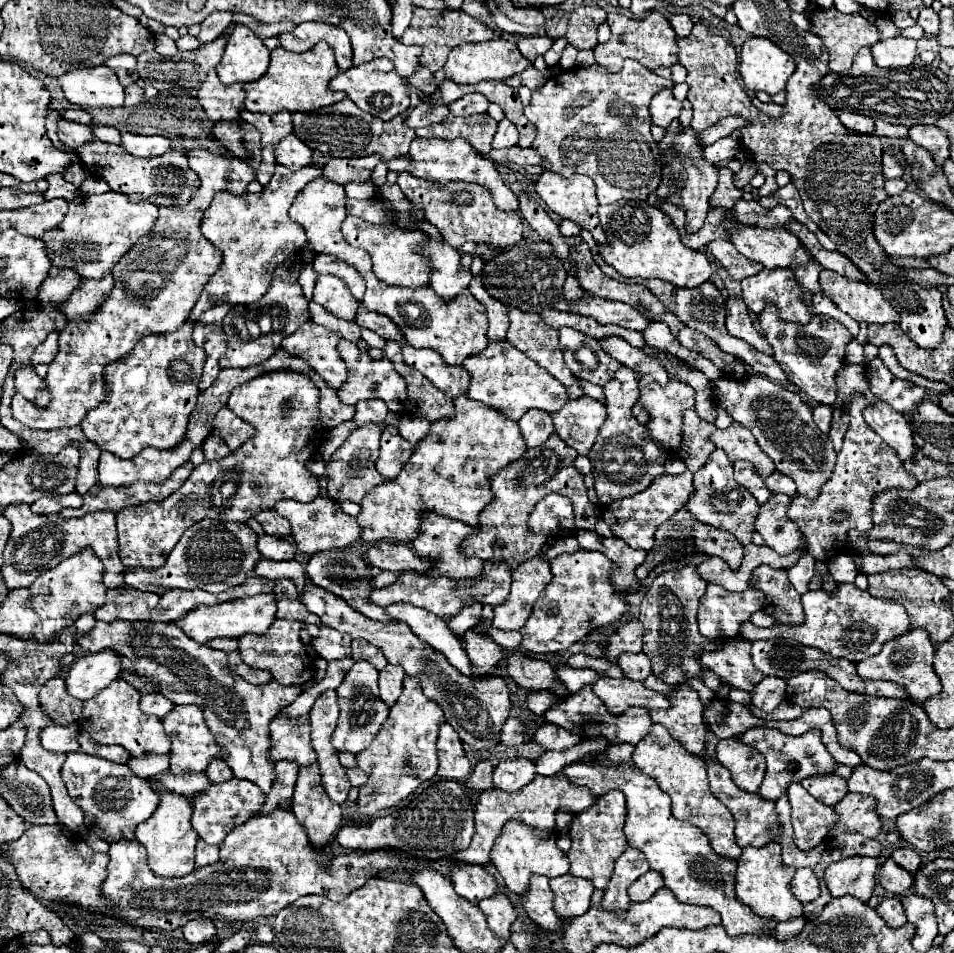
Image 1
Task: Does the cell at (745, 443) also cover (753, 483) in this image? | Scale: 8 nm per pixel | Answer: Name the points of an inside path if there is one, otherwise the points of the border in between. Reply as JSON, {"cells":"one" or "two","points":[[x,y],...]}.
{"cells":"two","points":[[733,462],[743,460],[749,461],[752,465],[754,465],[754,469],[757,471],[757,474],[764,480]]}

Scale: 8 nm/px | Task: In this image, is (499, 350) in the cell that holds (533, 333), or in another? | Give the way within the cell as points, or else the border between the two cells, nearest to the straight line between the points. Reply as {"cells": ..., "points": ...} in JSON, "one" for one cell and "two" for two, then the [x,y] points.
{"cells":"two","points":[[505,340],[508,340],[516,349],[525,353],[540,367],[546,369],[558,381],[561,381],[561,384],[564,384],[567,390]]}

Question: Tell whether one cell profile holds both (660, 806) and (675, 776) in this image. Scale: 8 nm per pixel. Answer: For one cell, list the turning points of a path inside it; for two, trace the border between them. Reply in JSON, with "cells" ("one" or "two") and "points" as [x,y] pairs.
{"cells":"two","points":[[631,760],[633,764],[640,768],[642,773],[655,779],[660,789],[670,796],[671,810],[674,817],[680,821],[695,825],[706,837]]}

